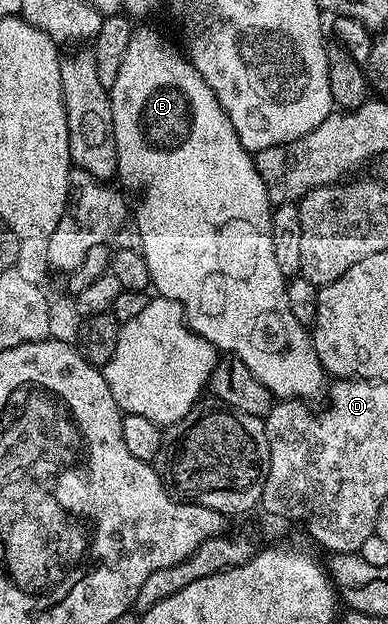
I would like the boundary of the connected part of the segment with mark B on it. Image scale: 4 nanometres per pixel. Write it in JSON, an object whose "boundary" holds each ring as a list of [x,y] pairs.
{"boundary":[[[133,29],[130,48],[126,48],[126,60],[122,60],[122,68],[118,71],[118,80],[110,87],[112,95],[112,115],[114,116],[114,140],[118,152],[116,173],[119,181],[124,181],[132,190],[141,190],[144,195],[140,198],[140,207],[135,207],[134,222],[140,233],[138,249],[144,255],[146,268],[150,268],[151,289],[161,298],[174,300],[184,310],[184,317],[188,319],[189,328],[199,338],[215,346],[217,351],[228,353],[228,356],[242,360],[246,368],[255,378],[321,378],[325,377],[322,364],[314,352],[312,335],[309,327],[302,325],[294,312],[290,312],[288,299],[288,282],[278,268],[278,260],[274,257],[274,240],[272,239],[272,211],[273,202],[268,198],[267,186],[264,178],[258,172],[253,155],[238,140],[234,132],[234,124],[226,116],[222,104],[214,96],[210,84],[206,84],[204,77],[196,71],[194,64],[179,49],[175,50],[170,43],[156,30]]]}

